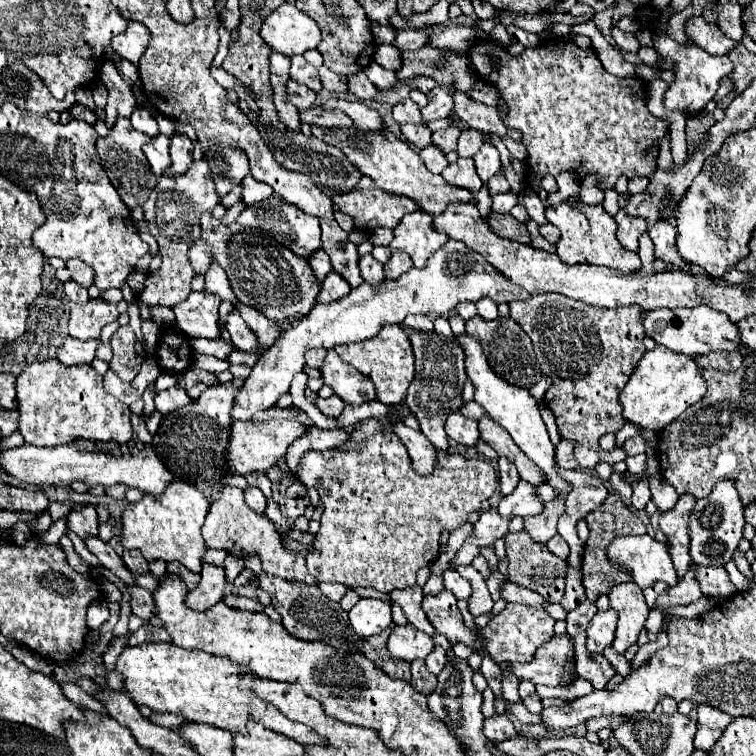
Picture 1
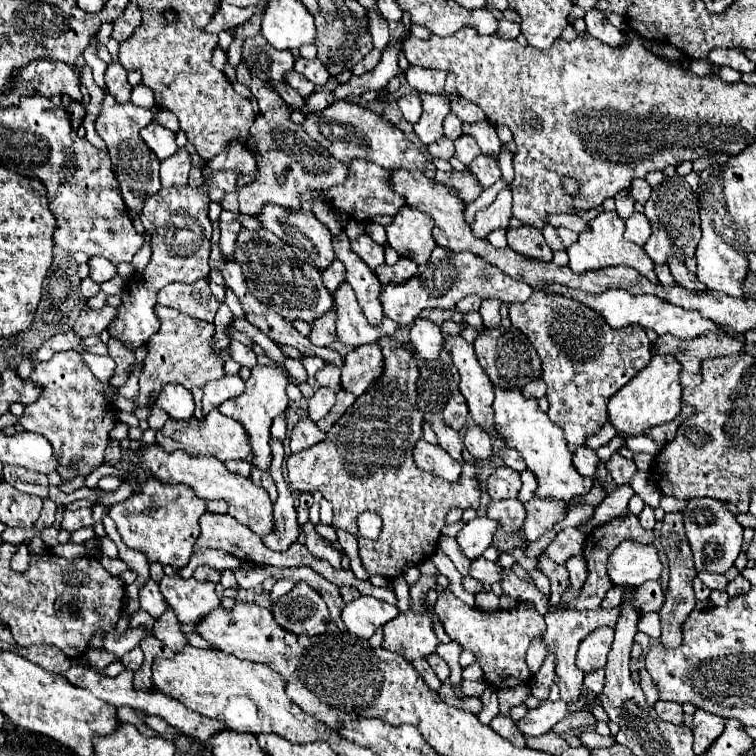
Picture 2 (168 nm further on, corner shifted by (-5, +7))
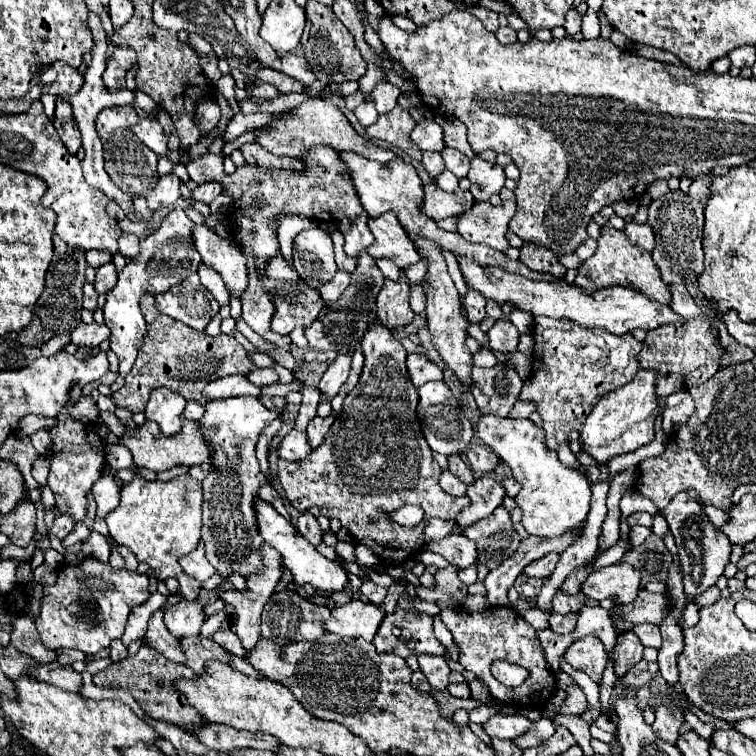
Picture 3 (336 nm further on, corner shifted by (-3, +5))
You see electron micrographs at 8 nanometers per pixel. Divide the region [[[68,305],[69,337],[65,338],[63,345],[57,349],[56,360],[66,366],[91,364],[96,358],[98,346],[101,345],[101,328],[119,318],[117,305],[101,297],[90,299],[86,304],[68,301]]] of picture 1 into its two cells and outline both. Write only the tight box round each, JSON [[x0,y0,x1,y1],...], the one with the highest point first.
[[68,297,119,341],[56,337,100,366]]

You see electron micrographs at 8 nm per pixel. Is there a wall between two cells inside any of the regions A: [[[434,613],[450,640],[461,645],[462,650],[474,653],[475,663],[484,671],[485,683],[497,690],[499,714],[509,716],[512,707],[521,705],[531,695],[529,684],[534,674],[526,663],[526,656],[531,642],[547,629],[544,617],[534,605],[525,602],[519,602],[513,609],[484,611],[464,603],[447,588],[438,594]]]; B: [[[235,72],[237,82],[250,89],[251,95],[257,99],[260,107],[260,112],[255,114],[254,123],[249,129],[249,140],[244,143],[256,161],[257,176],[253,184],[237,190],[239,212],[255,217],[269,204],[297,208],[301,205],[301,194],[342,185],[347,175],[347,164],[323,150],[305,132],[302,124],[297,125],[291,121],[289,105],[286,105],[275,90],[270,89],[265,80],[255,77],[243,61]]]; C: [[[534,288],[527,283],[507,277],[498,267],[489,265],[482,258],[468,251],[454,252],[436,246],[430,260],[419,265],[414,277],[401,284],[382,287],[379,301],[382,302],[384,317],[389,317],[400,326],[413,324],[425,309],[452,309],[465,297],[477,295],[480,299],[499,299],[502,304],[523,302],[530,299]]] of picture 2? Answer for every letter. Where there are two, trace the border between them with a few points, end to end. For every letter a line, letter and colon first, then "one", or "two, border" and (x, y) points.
A: two, border (528, 685), (506, 686), (497, 690)
B: one
C: one

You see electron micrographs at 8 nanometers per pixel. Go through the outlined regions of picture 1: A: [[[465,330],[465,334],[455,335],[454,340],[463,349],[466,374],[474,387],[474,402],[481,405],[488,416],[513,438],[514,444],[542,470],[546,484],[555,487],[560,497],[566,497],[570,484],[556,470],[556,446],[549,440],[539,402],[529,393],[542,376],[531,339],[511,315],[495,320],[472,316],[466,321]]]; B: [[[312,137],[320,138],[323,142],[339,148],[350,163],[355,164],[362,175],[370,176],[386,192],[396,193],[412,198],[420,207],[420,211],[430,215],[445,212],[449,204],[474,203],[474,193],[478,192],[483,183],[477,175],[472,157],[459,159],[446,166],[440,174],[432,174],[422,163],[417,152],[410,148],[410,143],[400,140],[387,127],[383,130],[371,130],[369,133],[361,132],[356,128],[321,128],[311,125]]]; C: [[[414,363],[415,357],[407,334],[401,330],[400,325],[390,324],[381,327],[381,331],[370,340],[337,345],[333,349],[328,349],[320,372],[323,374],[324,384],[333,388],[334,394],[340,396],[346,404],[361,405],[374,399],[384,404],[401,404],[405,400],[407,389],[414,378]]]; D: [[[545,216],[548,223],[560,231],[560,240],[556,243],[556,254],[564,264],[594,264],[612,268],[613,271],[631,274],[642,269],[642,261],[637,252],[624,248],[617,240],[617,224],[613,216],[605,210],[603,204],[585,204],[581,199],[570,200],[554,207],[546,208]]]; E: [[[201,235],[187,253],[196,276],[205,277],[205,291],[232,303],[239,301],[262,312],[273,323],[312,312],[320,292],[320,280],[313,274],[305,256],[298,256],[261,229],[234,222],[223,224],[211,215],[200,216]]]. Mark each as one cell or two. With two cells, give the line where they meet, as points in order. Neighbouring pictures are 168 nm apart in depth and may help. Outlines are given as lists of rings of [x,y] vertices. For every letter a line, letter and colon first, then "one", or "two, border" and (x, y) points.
A: two, border (466, 333), (468, 332), (480, 343), (489, 366), (500, 377), (510, 383), (528, 389)
B: two, border (439, 175), (448, 183), (462, 186), (473, 193)
C: two, border (333, 349), (342, 359), (350, 363), (372, 381), (376, 398)
D: one
E: two, border (204, 276), (215, 262), (226, 274), (236, 300)

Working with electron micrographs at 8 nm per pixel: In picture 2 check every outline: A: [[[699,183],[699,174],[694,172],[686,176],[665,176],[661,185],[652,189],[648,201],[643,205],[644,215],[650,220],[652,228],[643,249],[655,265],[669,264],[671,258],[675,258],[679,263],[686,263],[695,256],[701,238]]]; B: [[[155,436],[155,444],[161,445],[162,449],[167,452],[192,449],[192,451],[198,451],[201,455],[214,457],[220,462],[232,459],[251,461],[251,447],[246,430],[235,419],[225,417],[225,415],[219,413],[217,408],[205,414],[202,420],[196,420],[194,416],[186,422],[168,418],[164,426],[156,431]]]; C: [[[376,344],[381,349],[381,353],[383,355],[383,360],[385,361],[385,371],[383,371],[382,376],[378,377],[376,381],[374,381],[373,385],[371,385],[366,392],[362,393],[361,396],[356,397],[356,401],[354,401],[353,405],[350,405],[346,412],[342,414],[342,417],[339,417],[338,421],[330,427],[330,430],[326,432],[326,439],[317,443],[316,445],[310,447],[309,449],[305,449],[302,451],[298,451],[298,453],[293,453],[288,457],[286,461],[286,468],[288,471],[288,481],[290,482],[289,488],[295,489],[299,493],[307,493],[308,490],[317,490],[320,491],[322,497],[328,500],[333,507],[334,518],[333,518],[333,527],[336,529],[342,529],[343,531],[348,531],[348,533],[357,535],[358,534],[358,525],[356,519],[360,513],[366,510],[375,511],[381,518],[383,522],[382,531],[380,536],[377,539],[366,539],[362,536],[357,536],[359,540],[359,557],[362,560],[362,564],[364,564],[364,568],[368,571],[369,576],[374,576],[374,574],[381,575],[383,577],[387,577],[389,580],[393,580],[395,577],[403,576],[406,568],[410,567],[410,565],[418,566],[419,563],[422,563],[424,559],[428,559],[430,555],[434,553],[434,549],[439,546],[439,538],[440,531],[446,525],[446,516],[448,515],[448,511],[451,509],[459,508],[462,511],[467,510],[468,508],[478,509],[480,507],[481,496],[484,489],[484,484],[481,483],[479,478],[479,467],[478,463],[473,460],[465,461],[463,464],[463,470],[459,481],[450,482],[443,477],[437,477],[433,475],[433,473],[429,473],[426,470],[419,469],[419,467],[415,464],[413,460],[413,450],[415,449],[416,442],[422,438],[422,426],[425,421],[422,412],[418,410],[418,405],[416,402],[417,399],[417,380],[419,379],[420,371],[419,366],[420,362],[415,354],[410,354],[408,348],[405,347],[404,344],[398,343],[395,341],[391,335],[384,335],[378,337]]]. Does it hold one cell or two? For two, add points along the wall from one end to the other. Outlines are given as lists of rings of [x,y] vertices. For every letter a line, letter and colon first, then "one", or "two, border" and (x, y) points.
A: one
B: one
C: one

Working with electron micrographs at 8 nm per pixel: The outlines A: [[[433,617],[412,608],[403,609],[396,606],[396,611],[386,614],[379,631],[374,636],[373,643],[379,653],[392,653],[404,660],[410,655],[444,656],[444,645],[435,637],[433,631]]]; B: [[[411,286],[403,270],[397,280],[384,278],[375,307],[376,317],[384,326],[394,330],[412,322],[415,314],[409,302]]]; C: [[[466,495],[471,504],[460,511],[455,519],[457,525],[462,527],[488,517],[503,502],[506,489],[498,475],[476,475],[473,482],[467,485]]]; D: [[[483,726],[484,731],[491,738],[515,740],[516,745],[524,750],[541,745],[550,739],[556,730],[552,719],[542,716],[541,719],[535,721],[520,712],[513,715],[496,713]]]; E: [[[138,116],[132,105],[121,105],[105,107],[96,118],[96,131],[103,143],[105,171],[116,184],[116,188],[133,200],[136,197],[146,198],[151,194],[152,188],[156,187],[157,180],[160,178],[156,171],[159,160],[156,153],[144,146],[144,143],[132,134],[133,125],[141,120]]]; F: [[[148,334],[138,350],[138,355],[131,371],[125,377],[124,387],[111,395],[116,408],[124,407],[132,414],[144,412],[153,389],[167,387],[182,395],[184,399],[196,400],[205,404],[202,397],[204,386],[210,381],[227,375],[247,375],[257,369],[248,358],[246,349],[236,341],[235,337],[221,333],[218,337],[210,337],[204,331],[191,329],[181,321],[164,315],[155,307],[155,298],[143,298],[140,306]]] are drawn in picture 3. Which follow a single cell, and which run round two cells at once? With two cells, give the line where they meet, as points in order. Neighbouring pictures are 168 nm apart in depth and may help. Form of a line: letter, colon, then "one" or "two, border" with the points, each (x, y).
A: one
B: one
C: one
D: two, border (535, 721), (524, 734), (514, 739)
E: one
F: one

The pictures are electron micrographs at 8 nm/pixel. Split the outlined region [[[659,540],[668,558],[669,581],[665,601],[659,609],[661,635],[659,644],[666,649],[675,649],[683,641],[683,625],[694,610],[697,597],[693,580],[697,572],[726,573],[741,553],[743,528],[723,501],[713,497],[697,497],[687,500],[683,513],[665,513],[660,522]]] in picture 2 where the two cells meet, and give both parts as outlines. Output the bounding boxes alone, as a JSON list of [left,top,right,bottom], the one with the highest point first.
[[683,497,743,574],[657,513,697,649]]

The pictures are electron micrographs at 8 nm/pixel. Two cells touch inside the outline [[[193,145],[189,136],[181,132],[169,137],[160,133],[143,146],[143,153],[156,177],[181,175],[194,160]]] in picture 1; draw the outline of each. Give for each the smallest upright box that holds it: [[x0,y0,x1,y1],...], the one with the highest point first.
[[164,132,193,175],[143,133,172,177]]

